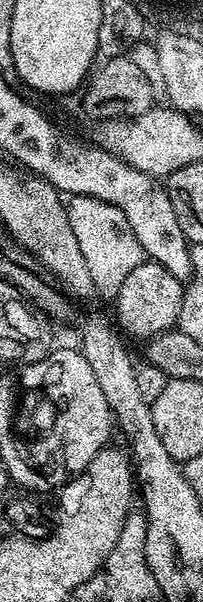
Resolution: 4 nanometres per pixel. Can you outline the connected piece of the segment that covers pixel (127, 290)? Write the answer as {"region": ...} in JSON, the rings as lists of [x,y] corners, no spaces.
{"region":[[[146,259],[139,267],[135,267],[135,271],[131,271],[131,275],[127,275],[127,279],[123,279],[123,287],[119,287],[115,294],[116,324],[133,337],[142,339],[155,337],[158,333],[164,333],[165,330],[177,325],[184,294],[183,282],[178,277],[171,275],[171,271],[167,271],[167,267],[163,267],[159,262]]]}

